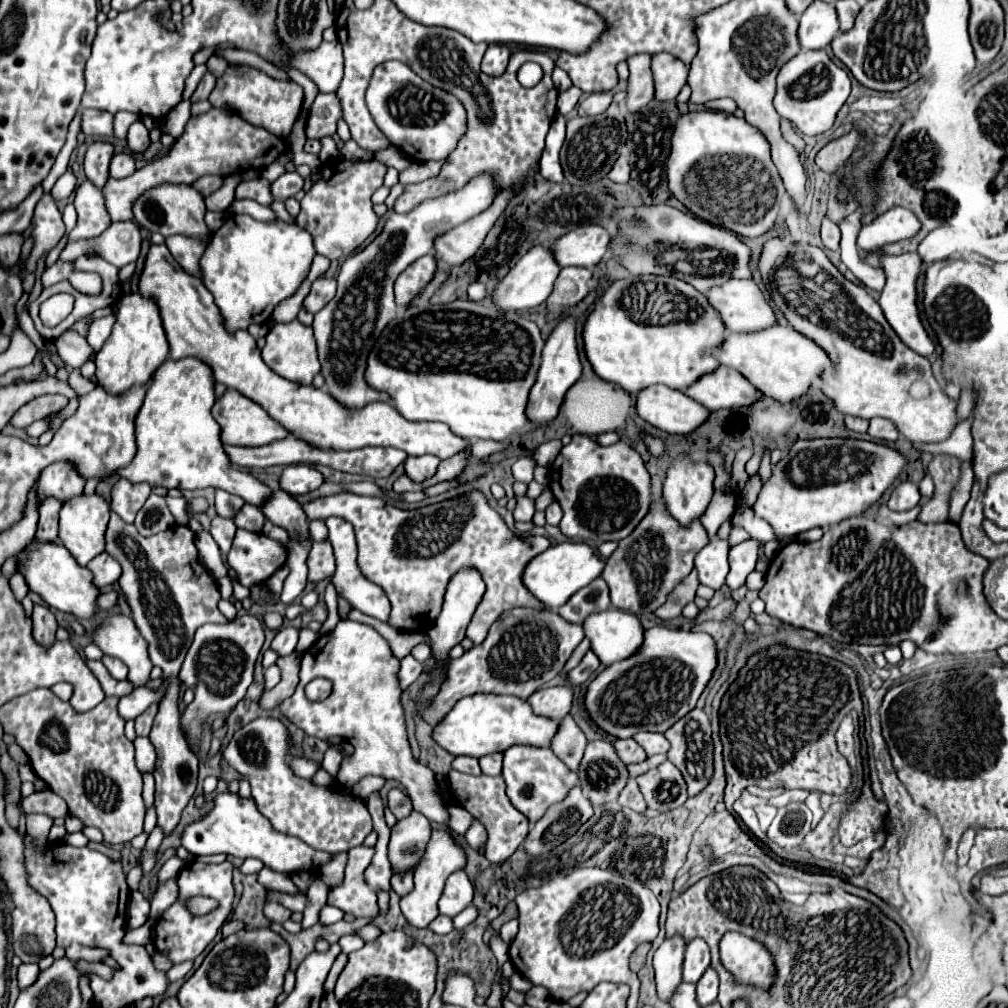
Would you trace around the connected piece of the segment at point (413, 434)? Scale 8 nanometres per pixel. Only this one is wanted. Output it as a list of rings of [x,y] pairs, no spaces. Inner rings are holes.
[[[154,244],[150,248],[138,286],[144,296],[154,296],[156,304],[160,306],[172,360],[198,358],[206,362],[206,366],[210,366],[212,370],[214,382],[222,382],[226,388],[234,388],[250,400],[258,402],[270,416],[274,416],[274,420],[290,428],[294,436],[308,440],[308,444],[326,450],[394,446],[408,452],[408,456],[434,454],[440,460],[466,450],[466,440],[454,436],[450,428],[446,428],[446,424],[402,420],[402,416],[388,402],[370,402],[360,410],[348,410],[326,390],[300,386],[274,374],[262,362],[256,340],[246,330],[228,332],[224,328],[224,318],[204,282],[194,280],[194,276],[182,272],[170,258],[170,252],[164,244]]]

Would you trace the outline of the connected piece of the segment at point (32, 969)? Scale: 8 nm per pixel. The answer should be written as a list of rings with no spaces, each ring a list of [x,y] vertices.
[[[22,964],[22,966],[18,968],[18,986],[20,990],[32,986],[32,984],[36,982],[38,974],[40,974],[38,964]]]

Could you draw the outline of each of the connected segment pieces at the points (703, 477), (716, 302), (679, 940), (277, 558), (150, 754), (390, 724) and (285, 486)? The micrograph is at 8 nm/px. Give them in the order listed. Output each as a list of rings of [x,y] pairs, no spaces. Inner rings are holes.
[[[682,454],[666,472],[664,480],[664,502],[668,512],[680,522],[680,524],[690,524],[694,518],[702,516],[706,506],[712,500],[714,494],[714,468],[708,462],[694,462],[690,454]]]
[[[728,280],[704,294],[722,316],[726,332],[756,332],[776,322],[774,312],[754,280]]]
[[[680,934],[666,938],[660,948],[654,952],[654,970],[658,996],[666,1002],[674,988],[682,982],[682,962],[684,962],[686,942]]]
[[[236,530],[228,566],[236,572],[236,580],[246,586],[264,584],[286,562],[286,548],[260,532]]]
[[[136,738],[134,748],[136,748],[136,766],[138,766],[138,770],[140,772],[152,772],[154,762],[156,762],[156,752],[154,752],[154,746],[150,744],[150,740],[148,738]]]
[[[340,620],[330,634],[320,636],[318,642],[304,652],[300,684],[296,692],[278,706],[278,710],[308,736],[322,740],[340,736],[354,746],[354,754],[342,761],[336,776],[338,784],[352,787],[370,774],[394,778],[406,789],[414,810],[448,830],[450,814],[438,792],[436,774],[418,764],[408,746],[404,710],[400,706],[402,690],[396,680],[398,666],[400,662],[394,658],[388,642],[372,626]],[[314,678],[328,678],[332,682],[332,692],[326,700],[312,702],[306,698],[304,686]]]
[[[308,464],[286,466],[280,476],[280,488],[290,494],[308,494],[324,482],[322,474]]]

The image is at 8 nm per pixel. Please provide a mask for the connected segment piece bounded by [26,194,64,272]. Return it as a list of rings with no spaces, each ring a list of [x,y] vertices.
[[[44,194],[42,200],[38,202],[32,222],[34,222],[34,232],[32,232],[34,248],[32,248],[32,254],[26,262],[28,272],[34,272],[38,260],[42,258],[42,254],[52,250],[58,244],[58,240],[64,236],[62,214],[58,212],[58,208],[56,208],[50,194]]]

